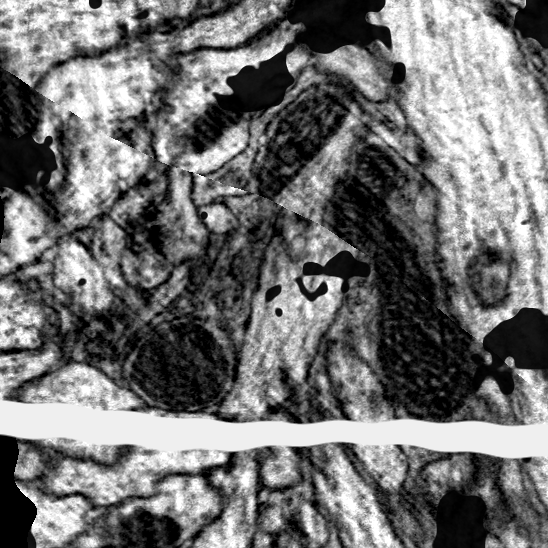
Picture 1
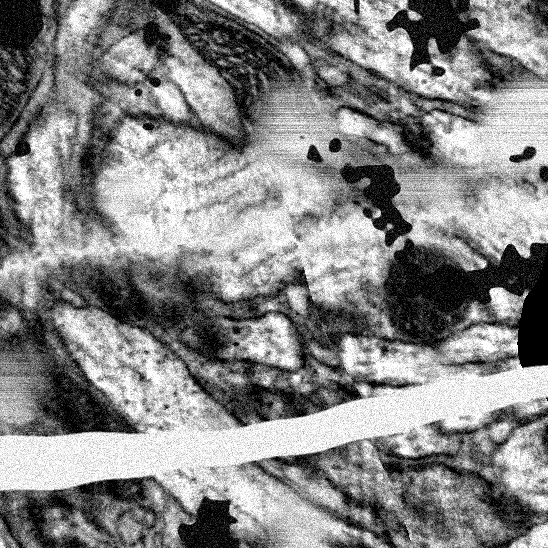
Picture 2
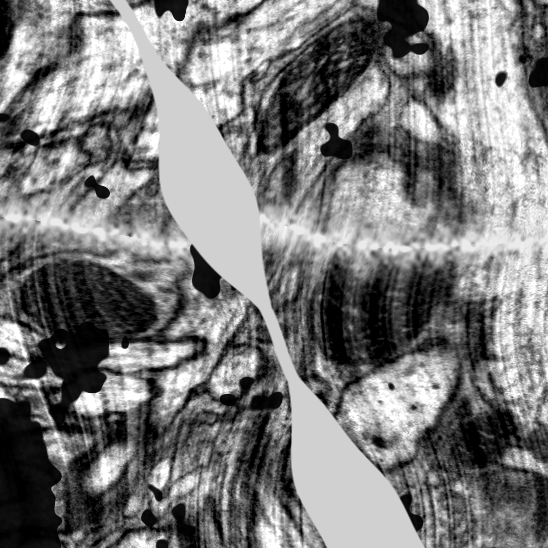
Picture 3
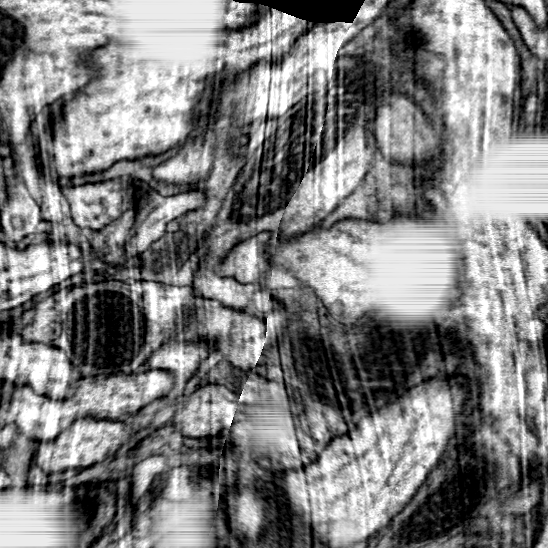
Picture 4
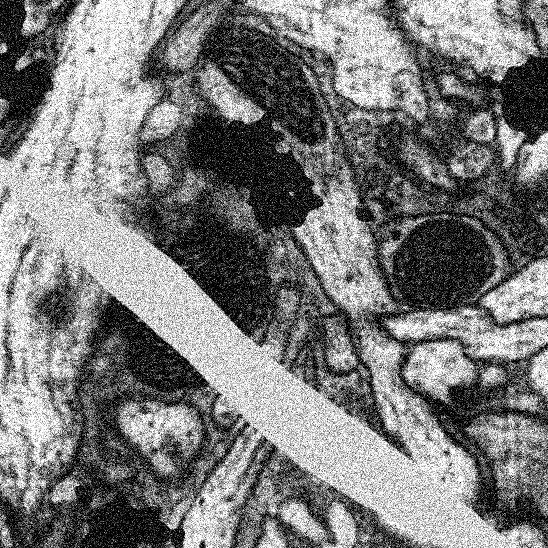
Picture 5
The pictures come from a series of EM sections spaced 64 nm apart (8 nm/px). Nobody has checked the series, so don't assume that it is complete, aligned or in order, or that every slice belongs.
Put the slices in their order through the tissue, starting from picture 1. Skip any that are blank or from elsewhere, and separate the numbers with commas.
1, 5, 3, 4, 2

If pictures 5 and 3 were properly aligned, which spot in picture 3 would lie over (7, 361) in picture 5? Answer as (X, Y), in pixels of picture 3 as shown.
(535, 314)

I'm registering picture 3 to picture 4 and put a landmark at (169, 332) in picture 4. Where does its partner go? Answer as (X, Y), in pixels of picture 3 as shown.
(188, 301)

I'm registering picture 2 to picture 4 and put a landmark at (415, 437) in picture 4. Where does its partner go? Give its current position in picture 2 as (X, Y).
(111, 355)

